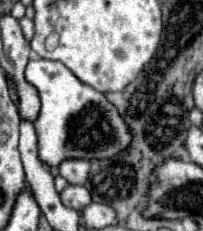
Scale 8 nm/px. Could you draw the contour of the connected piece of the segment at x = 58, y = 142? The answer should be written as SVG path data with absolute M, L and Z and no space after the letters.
M31 59L25 67L25 79L37 89L41 99L41 109L33 125L37 131L39 159L49 167L59 167L59 163L63 163L65 159L113 159L117 153L127 151L127 147L131 145L131 131L127 131L127 123L123 123L117 107L109 103L101 91L95 91L93 87L81 83L63 63L49 59Z

